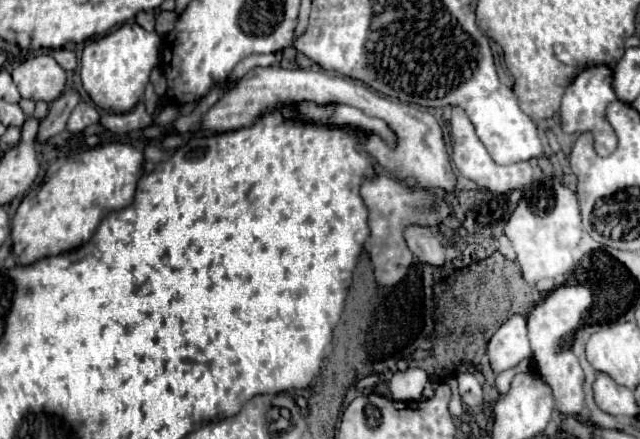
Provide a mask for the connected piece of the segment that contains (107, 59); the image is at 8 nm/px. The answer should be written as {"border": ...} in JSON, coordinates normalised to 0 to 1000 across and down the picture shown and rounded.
{"border":[[[195,52],[186,66],[167,75],[133,103],[127,130],[127,180],[142,230],[155,248],[170,257],[198,257],[211,244],[233,189],[236,162],[252,134],[252,84],[233,75],[214,52]]]}

